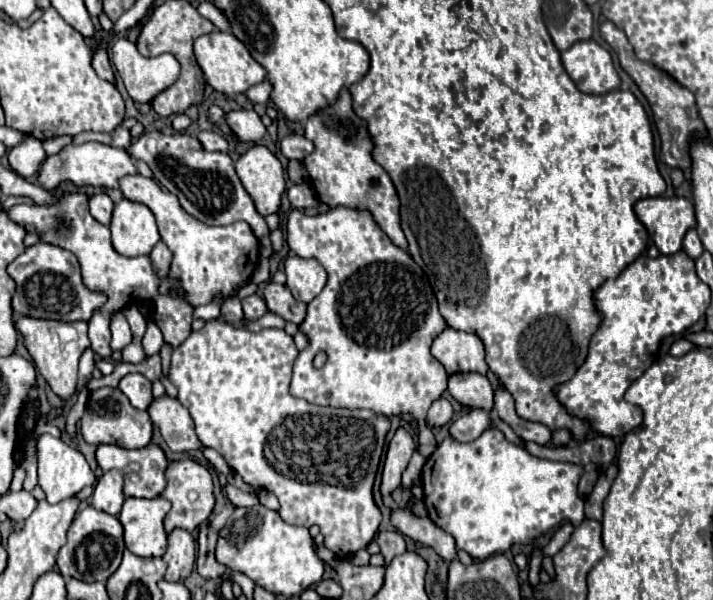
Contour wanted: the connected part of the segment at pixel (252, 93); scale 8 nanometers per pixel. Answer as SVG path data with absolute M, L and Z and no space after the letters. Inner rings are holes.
M263 81L263 83L251 87L251 89L245 93L245 95L249 97L249 101L253 103L253 107L259 111L259 115L263 115L263 107L265 107L265 103L267 103L267 99L269 99L269 97L265 97L265 95L271 93L269 89L271 89L271 83L269 83L269 81Z

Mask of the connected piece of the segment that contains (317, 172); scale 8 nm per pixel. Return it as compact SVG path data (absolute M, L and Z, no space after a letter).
M347 89L339 93L337 103L317 111L305 123L305 137L315 145L313 153L305 157L305 167L311 177L311 185L319 199L329 207L353 207L371 211L377 225L397 245L407 249L407 239L399 227L399 197L383 167L371 157L371 141L367 125L351 109L351 95Z

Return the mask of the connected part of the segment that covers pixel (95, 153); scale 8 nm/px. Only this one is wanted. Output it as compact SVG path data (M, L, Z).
M83 143L83 145L67 145L59 155L51 155L43 161L39 171L39 183L51 191L61 181L73 181L75 185L97 185L107 189L119 189L119 179L125 175L137 175L135 159L127 149L107 147L103 143Z

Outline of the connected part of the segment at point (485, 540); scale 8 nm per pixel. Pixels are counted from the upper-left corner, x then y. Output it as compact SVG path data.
M489 427L471 443L457 443L455 439L445 437L437 445L423 467L423 501L429 519L455 537L457 551L467 551L473 559L487 559L495 553L507 551L515 543L533 541L541 533L547 533L549 529L565 521L567 513L571 513L573 507L583 507L583 499L577 493L581 473L581 465L539 459L527 453L527 449L509 443L499 429Z

